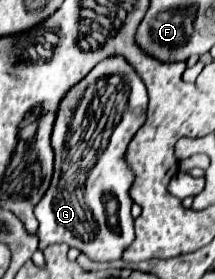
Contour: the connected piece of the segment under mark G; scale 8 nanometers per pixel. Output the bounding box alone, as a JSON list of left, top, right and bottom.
[35,58,145,262]

